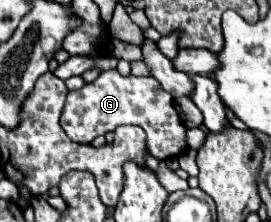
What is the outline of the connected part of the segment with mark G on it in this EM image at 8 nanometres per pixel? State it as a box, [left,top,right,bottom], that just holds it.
[60,74,186,160]

